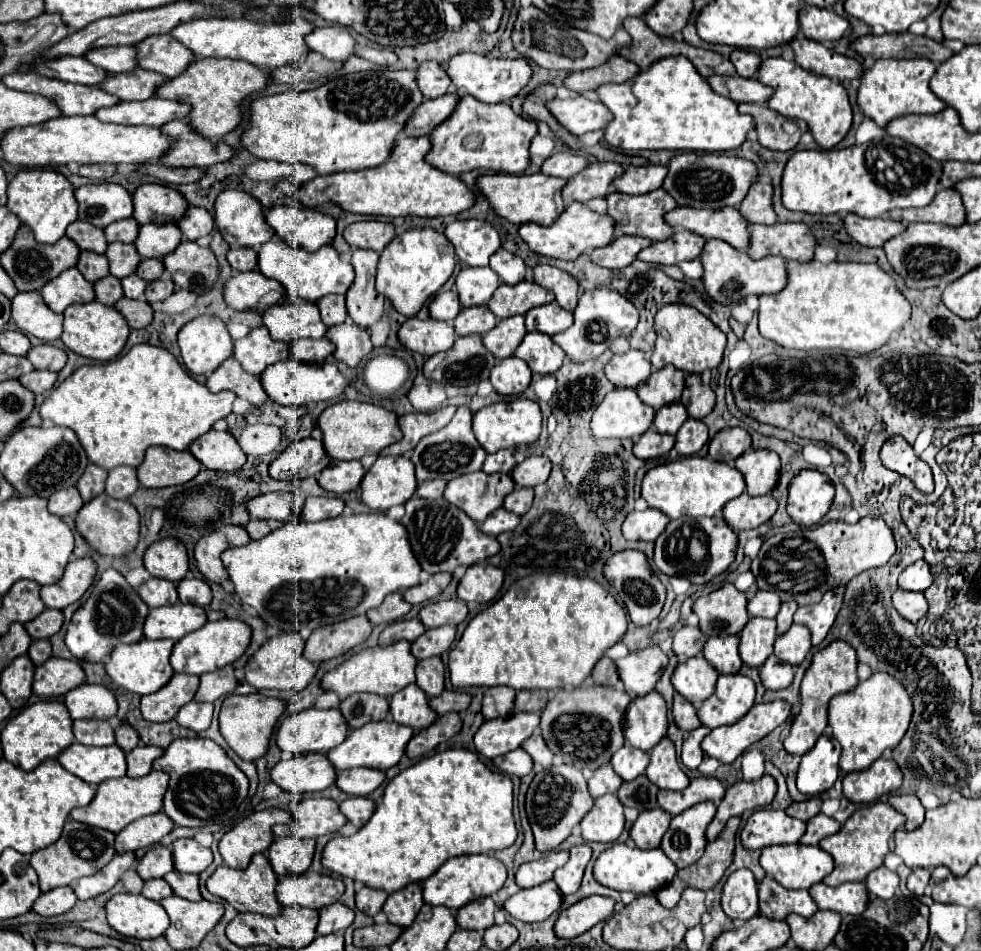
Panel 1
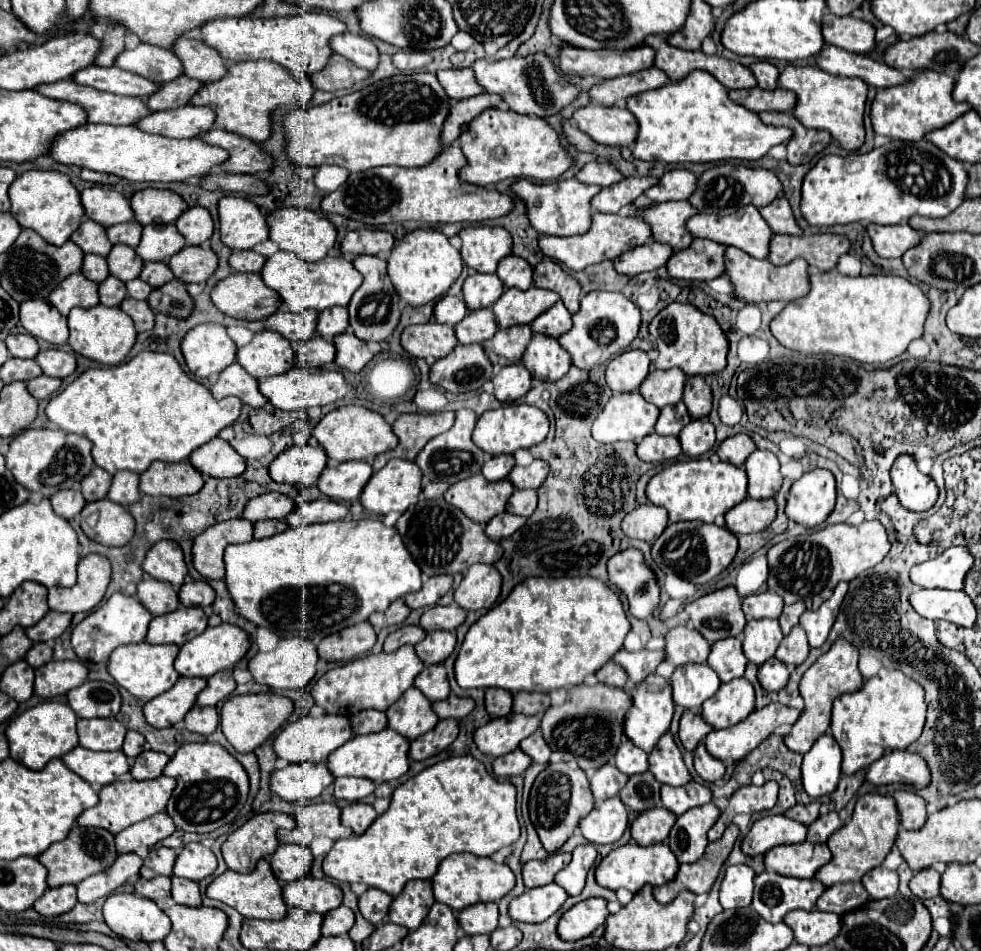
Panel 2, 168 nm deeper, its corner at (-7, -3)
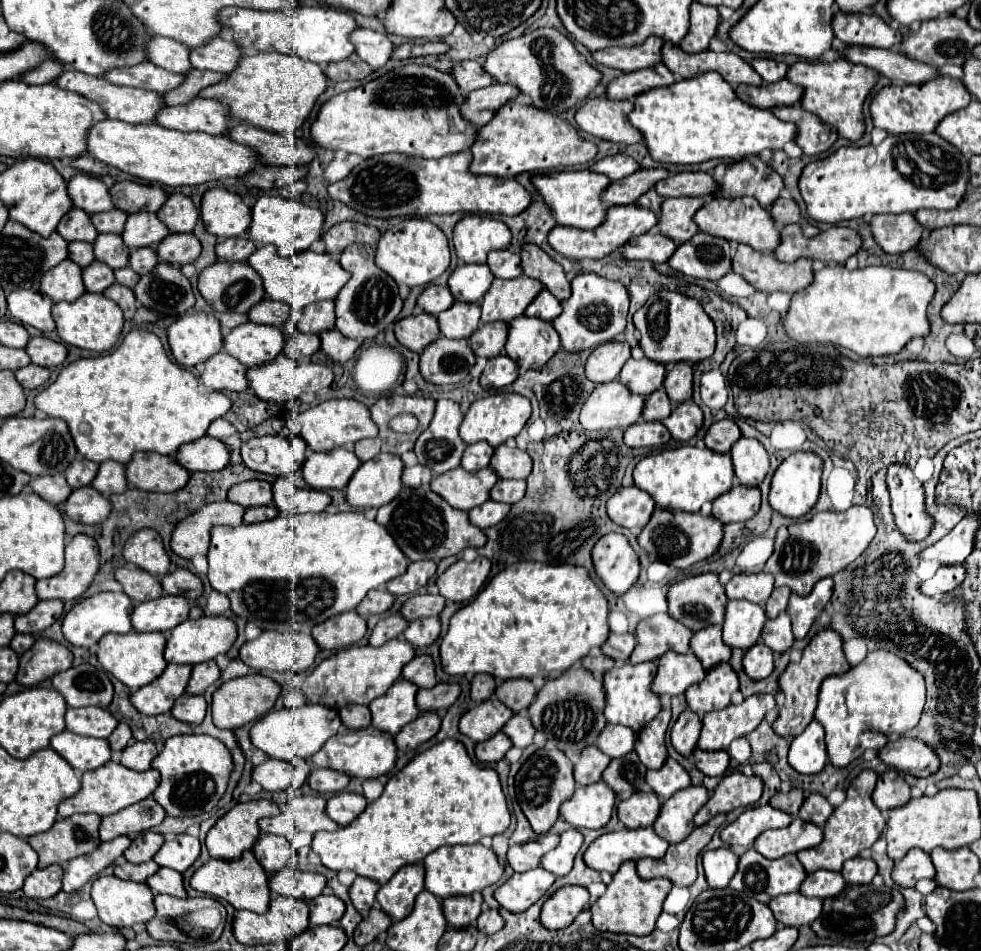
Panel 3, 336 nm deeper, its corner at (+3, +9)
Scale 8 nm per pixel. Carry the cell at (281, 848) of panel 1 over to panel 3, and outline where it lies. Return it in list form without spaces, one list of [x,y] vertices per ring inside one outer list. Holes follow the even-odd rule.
[[[261,834],[251,850],[267,874],[283,870],[293,856],[293,846],[289,844],[289,840],[275,834]]]

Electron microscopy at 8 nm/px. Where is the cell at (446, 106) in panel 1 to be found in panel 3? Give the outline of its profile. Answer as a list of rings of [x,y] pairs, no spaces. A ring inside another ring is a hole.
[[[493,82],[487,88],[481,90],[473,90],[467,94],[467,102],[463,104],[461,112],[467,120],[473,122],[473,126],[485,126],[493,114],[505,106],[505,102],[511,102],[515,96],[519,94],[517,86],[511,84],[499,84]]]

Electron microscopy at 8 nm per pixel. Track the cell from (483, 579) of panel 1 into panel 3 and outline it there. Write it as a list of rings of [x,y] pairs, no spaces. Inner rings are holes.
[[[477,556],[473,562],[457,560],[437,578],[435,584],[443,598],[453,602],[467,602],[479,594],[489,576],[489,570],[491,562],[483,556]]]

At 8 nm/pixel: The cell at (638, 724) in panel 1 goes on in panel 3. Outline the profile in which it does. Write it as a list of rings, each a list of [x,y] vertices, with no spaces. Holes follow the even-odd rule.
[[[643,662],[643,664],[625,664],[615,666],[603,676],[603,690],[605,690],[605,718],[609,724],[621,724],[629,726],[631,730],[639,732],[651,718],[655,718],[661,712],[659,696],[653,694],[651,682],[655,678],[657,664],[655,662]]]

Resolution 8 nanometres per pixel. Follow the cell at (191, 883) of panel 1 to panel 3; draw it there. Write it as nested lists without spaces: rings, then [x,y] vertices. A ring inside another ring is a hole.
[[[159,868],[157,874],[149,876],[145,884],[155,894],[169,894],[169,896],[177,896],[177,898],[185,898],[187,896],[187,892],[183,888],[181,874],[177,874],[175,870],[169,870],[169,868]]]

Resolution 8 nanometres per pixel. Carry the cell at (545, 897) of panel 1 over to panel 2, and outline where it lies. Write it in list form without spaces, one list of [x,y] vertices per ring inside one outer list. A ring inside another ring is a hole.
[[[555,882],[531,888],[517,896],[515,900],[511,900],[509,916],[517,922],[543,922],[549,916],[553,916],[563,906],[565,900],[567,892]]]

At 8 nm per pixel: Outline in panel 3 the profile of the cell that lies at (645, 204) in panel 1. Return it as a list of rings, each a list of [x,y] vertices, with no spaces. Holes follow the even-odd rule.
[[[667,198],[659,216],[659,228],[663,236],[669,236],[677,244],[689,242],[699,232],[693,216],[705,204],[703,198]]]

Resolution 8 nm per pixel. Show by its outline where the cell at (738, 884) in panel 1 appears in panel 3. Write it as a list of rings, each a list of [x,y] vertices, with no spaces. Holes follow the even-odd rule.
[[[717,848],[703,852],[703,868],[711,888],[725,888],[737,872],[737,856],[729,848]]]

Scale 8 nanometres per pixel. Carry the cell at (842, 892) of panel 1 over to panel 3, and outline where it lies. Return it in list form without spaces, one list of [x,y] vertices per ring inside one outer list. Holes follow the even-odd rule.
[[[817,870],[813,874],[807,874],[799,892],[805,896],[815,896],[815,898],[823,900],[823,898],[833,898],[833,896],[841,894],[843,888],[845,888],[845,880],[839,872]]]

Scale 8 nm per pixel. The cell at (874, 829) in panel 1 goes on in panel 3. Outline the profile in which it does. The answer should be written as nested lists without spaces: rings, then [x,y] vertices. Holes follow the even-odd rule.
[[[863,770],[847,788],[847,798],[841,806],[837,806],[833,810],[833,814],[829,816],[829,820],[825,822],[825,836],[823,836],[823,842],[815,848],[809,848],[809,850],[801,850],[797,852],[797,858],[799,862],[803,864],[803,868],[807,870],[807,874],[819,870],[819,868],[825,868],[825,870],[841,870],[843,862],[853,858],[853,856],[861,856],[863,852],[867,852],[873,842],[883,834],[885,830],[885,816],[877,810],[877,806],[873,804],[871,800],[871,792],[875,788],[875,782],[877,782],[877,774],[873,770]]]

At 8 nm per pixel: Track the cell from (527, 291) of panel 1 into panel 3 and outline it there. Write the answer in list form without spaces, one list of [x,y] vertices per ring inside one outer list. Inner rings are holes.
[[[519,276],[515,280],[499,280],[495,278],[491,288],[481,300],[481,322],[511,322],[521,316],[531,300],[543,290],[543,284],[529,278]]]

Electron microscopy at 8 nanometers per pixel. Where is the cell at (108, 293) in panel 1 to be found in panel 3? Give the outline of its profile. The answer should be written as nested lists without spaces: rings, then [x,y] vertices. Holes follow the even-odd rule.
[[[95,260],[87,268],[83,268],[83,284],[87,292],[103,292],[111,284],[115,284],[113,270],[107,264]]]

